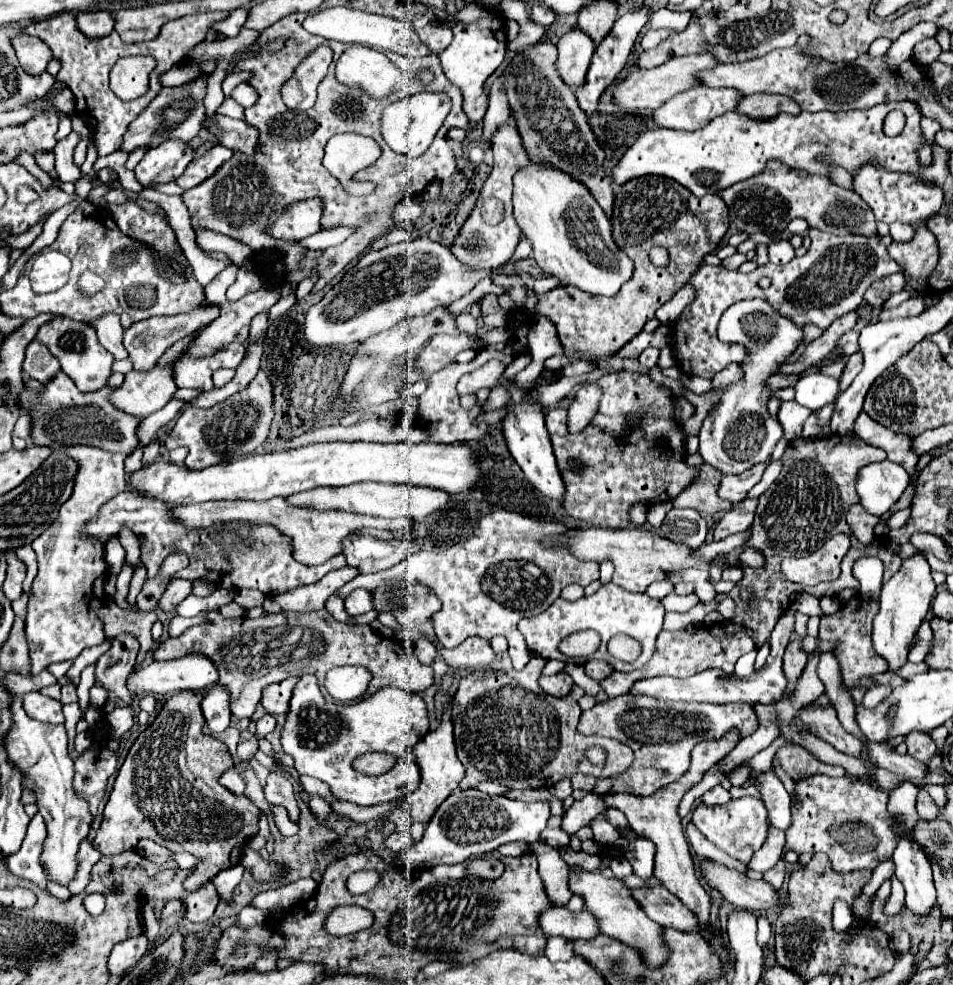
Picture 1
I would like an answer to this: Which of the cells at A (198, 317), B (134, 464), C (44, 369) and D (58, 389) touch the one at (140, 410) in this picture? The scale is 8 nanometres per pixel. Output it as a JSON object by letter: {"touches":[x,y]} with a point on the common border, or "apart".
{"A":{"touches":[144,371]},"B":"apart","C":"apart","D":{"touches":[121,409]}}

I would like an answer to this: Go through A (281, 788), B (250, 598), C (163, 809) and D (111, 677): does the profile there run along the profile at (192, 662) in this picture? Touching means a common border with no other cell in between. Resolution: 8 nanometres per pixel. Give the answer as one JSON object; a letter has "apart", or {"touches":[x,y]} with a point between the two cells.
{"A":"apart","B":"apart","C":{"touches":[186,689]},"D":{"touches":[127,679]}}

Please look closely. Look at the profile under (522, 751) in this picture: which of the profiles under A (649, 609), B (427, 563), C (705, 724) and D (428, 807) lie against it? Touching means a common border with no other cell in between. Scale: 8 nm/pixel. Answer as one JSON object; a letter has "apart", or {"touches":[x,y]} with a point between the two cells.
{"A":{"touches":[540,656]},"B":{"touches":[524,666]},"C":{"touches":[611,775]},"D":{"touches":[455,747]}}

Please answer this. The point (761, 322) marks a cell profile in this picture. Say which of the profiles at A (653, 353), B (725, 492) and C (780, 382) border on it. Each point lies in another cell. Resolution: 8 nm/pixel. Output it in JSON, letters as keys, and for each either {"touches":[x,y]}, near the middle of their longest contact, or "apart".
{"A":"apart","B":{"touches":[757,464]},"C":{"touches":[768,378]}}

